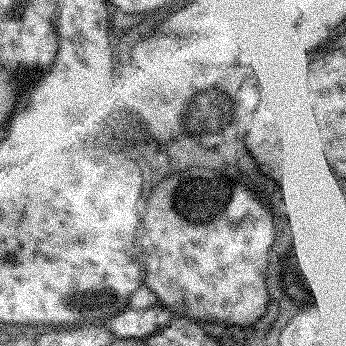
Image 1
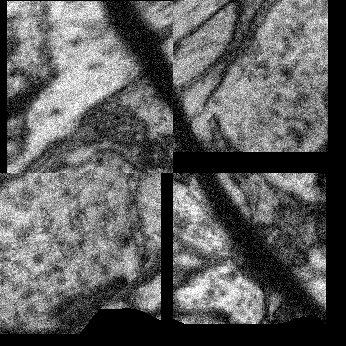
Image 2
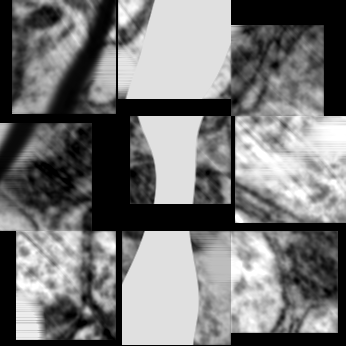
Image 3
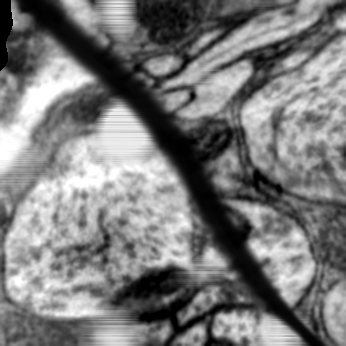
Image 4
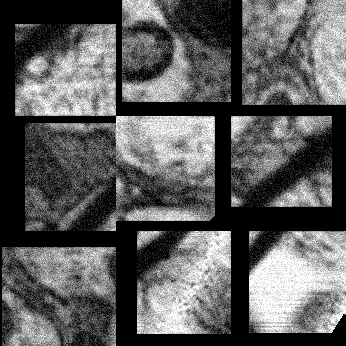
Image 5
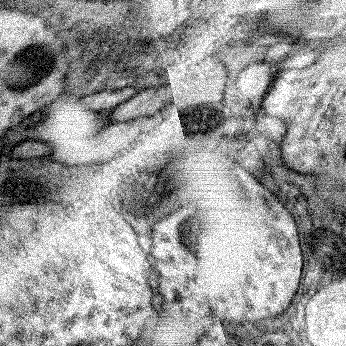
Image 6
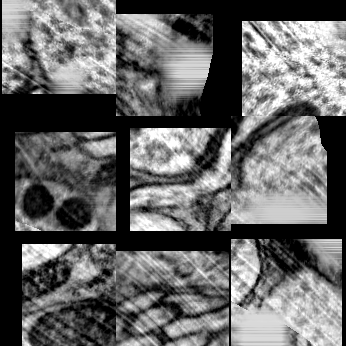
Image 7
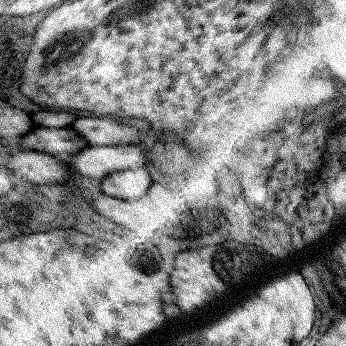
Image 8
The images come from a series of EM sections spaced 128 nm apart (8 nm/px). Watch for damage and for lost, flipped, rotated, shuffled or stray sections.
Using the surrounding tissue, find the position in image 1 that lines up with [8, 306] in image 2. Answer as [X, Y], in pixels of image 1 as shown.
[0, 293]

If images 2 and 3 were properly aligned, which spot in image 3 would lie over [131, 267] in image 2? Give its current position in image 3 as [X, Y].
[77, 293]

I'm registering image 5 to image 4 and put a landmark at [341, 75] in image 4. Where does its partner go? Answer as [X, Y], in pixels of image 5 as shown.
[105, 68]

